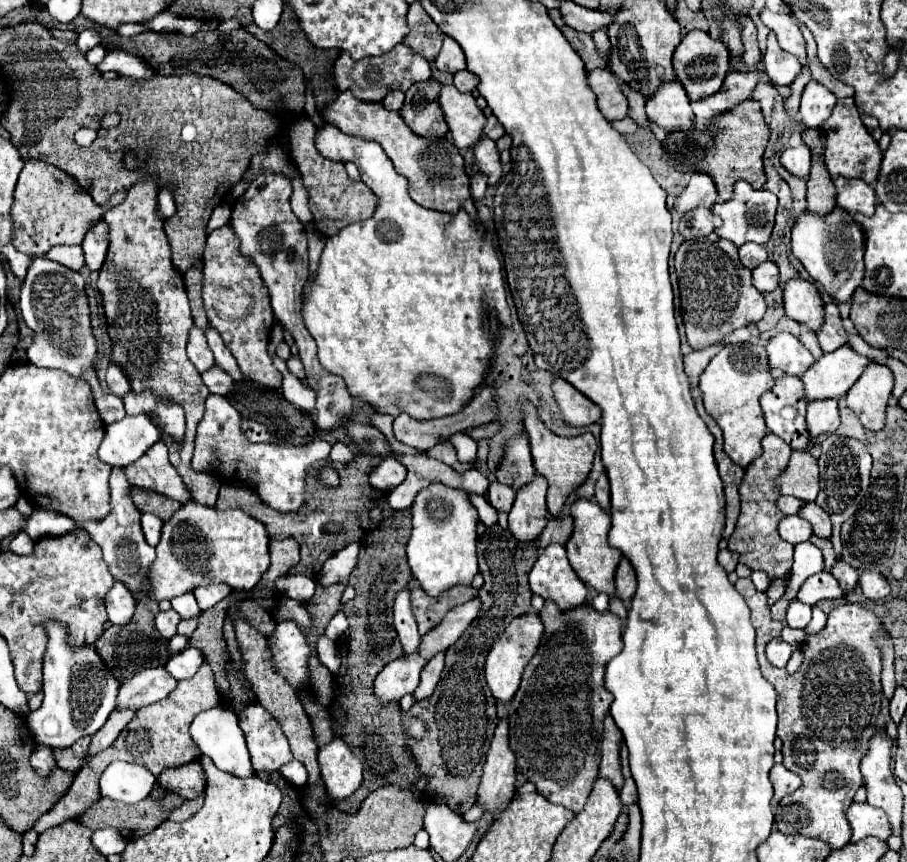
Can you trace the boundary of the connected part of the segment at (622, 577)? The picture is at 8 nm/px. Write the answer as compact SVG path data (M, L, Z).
M624 557L616 571L616 595L628 603L634 593L636 593L636 571L628 557Z

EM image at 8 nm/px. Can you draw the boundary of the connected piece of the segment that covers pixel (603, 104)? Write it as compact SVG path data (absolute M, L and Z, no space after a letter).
M594 69L588 73L588 83L598 97L598 107L608 121L624 119L628 115L628 99L620 89L616 75L608 69Z

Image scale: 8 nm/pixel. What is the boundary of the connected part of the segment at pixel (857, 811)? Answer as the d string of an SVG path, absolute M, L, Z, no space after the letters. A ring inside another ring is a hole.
M852 803L848 809L848 821L852 825L852 843L866 839L866 837L878 837L886 841L890 837L890 827L888 827L888 817L884 811L868 805L868 803Z

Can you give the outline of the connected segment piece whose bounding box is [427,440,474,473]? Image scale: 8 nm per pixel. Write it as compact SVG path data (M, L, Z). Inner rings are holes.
M449 440L439 442L429 449L427 453L431 457L436 457L436 459L444 461L446 465L450 465L450 467L452 467L454 471L458 471L458 473L464 473L464 471L468 471L468 469L474 467L474 463L460 463L460 461L458 461L456 449L454 449L454 446Z

